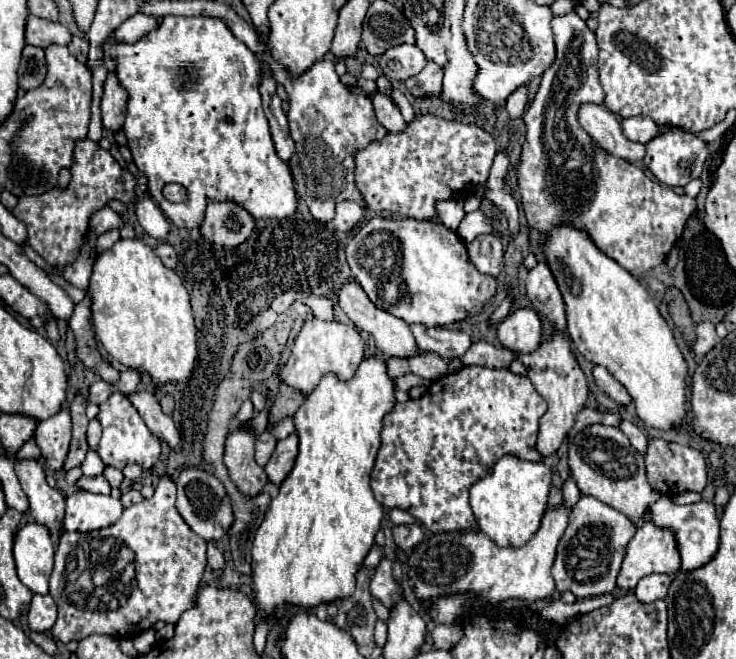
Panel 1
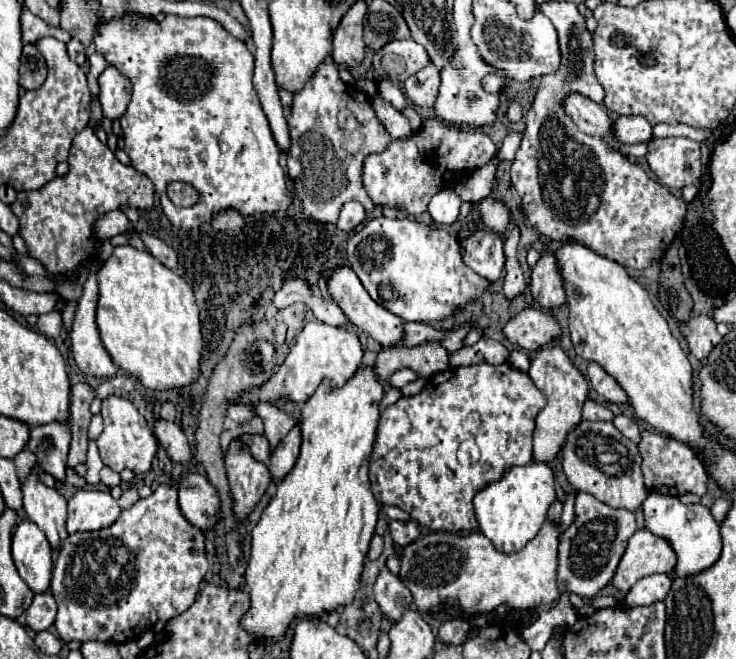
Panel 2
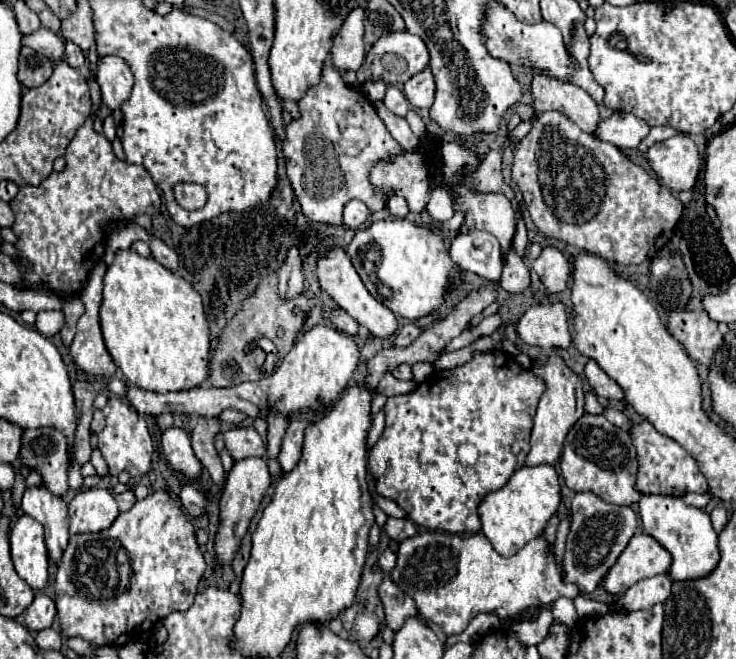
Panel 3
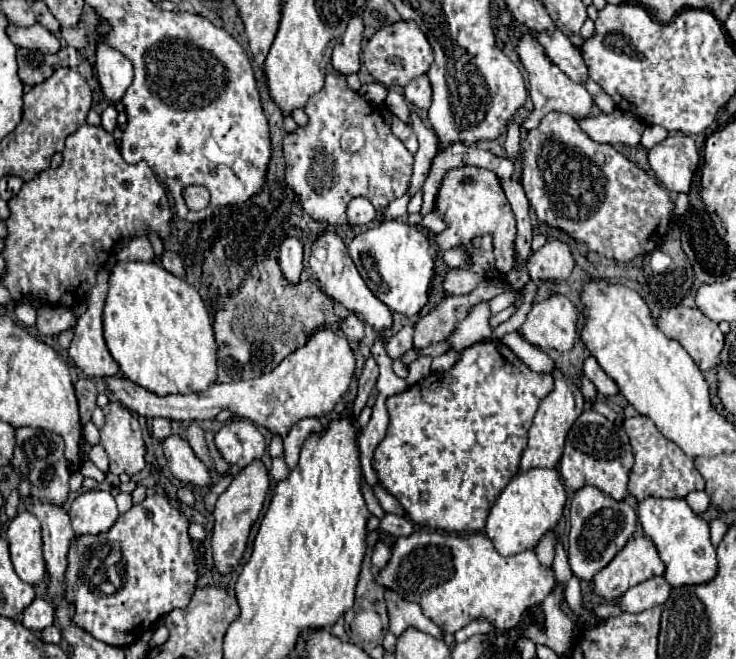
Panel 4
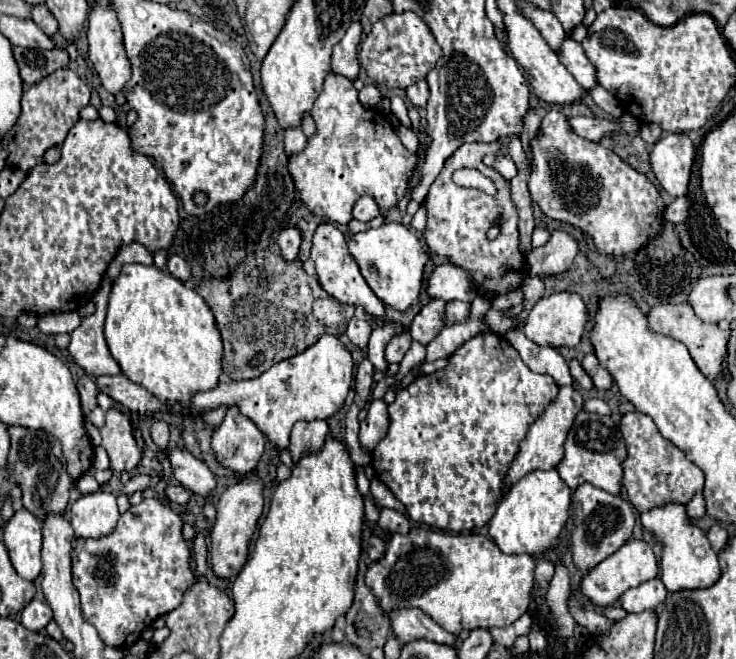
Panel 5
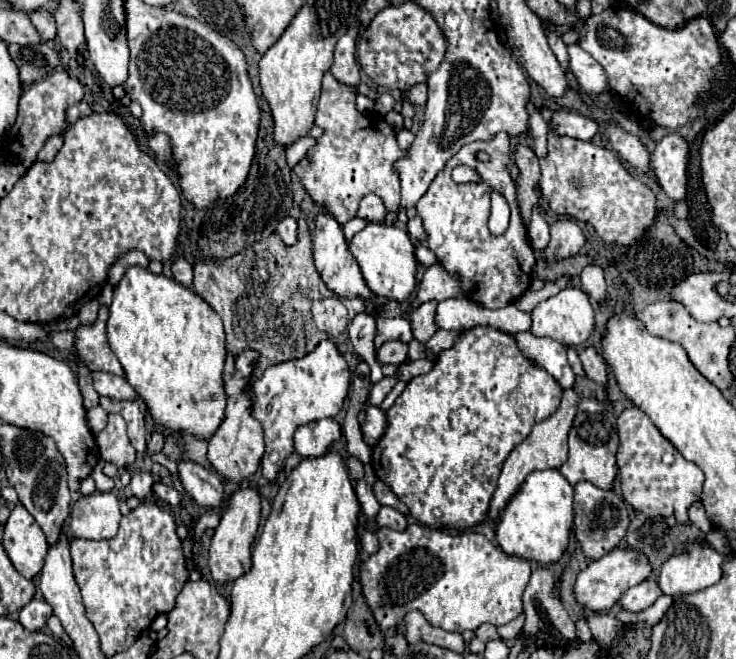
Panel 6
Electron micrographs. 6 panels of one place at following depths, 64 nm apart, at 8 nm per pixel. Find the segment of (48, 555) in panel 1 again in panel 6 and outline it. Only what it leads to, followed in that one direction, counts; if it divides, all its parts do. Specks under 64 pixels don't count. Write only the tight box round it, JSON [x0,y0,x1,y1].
[2,504,48,580]

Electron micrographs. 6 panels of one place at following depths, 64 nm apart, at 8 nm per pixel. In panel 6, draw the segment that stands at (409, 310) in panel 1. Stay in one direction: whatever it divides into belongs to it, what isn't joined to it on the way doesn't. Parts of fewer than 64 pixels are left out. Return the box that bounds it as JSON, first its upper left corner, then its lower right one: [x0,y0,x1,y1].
[350,222,418,300]

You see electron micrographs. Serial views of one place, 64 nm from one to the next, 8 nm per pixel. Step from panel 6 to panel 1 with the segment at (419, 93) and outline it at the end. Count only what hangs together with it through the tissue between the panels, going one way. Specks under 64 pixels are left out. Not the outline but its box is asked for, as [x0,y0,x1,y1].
[406,60,442,98]

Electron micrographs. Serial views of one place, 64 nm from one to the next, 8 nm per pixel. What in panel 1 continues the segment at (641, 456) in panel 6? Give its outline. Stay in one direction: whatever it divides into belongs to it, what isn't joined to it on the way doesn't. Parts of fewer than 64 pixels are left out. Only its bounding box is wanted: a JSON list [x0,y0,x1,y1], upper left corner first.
[644,438,708,496]

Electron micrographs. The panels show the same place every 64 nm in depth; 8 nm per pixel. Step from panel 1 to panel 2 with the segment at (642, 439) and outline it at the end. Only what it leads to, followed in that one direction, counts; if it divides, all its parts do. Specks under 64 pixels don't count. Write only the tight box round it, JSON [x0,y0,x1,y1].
[612,414,640,442]

